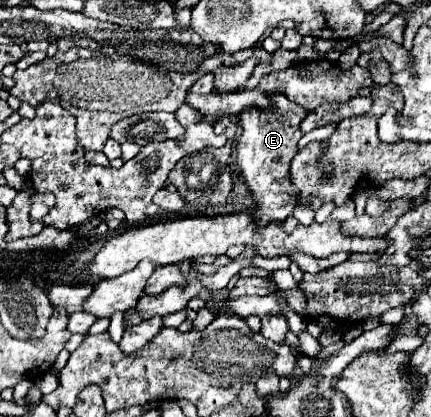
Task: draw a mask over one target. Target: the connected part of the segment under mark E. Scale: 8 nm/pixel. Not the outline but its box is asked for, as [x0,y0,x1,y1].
[237,92,307,224]

